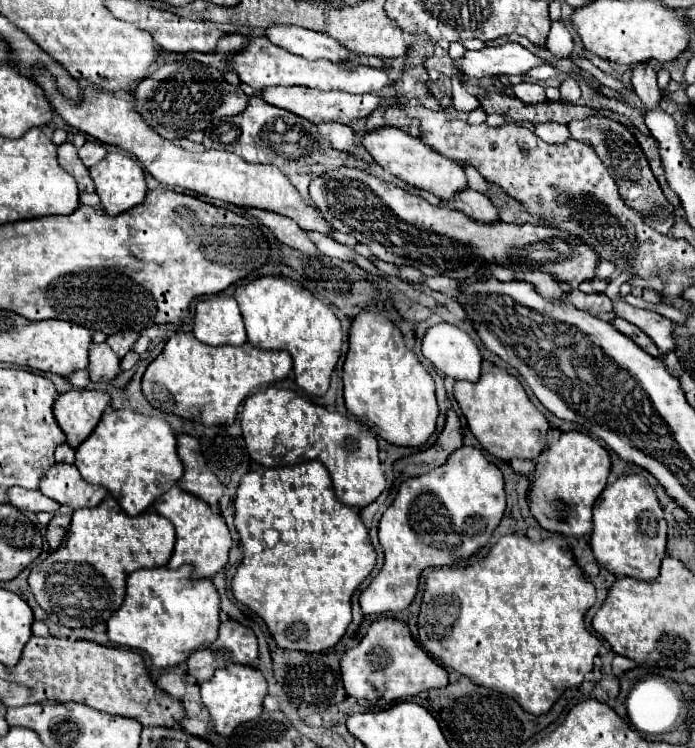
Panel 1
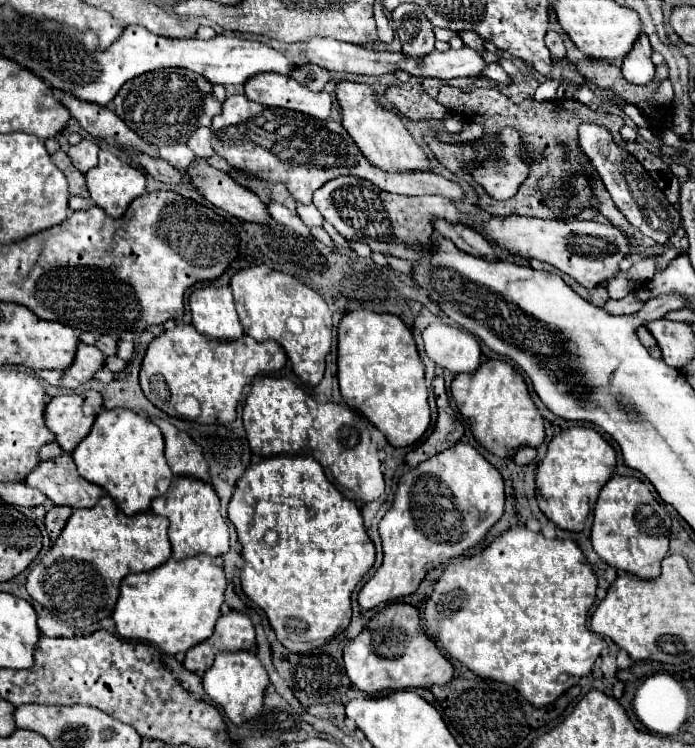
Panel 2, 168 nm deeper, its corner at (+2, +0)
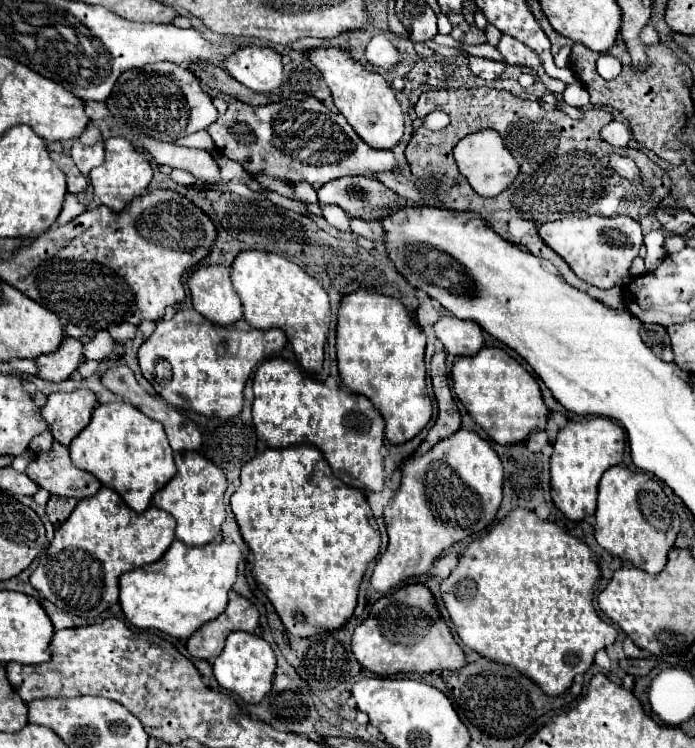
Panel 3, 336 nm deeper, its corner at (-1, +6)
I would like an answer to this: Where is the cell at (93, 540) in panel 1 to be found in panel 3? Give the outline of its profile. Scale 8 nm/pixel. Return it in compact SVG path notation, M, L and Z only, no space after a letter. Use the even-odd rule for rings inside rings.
M102 487L96 495L78 501L68 521L64 521L58 527L52 543L46 549L48 559L38 559L38 567L30 575L30 585L38 593L44 593L44 597L50 603L68 611L70 615L92 619L118 603L116 589L118 589L118 577L122 573L158 561L172 545L172 541L174 541L174 517L170 513L158 507L148 507L144 513L136 513L120 499L120 495L116 495L116 491Z

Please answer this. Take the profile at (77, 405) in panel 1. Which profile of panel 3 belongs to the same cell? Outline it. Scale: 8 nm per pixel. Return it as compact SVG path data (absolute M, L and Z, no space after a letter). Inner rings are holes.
M90 389L52 393L42 407L42 419L48 423L52 437L68 447L70 441L90 423L94 407L96 395Z

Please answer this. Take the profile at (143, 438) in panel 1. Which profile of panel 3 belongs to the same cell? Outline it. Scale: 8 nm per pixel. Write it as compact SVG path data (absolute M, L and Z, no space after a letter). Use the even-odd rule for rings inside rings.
M126 401L96 405L88 427L70 443L70 455L78 469L98 477L104 487L114 489L138 513L146 511L154 493L176 475L164 427Z

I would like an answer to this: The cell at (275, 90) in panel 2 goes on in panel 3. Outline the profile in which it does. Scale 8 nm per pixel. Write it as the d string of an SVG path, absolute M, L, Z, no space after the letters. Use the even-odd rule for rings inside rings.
M240 47L226 57L224 65L234 79L254 91L270 93L282 85L280 53L270 47Z

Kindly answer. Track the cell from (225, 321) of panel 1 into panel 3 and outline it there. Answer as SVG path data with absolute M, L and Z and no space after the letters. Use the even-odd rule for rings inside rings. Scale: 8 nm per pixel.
M222 265L198 267L188 277L194 309L218 325L242 319L242 303L230 283L230 271Z

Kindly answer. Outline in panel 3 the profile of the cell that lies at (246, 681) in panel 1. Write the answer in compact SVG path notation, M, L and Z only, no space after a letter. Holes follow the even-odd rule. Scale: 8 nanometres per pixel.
M234 631L228 635L224 651L214 659L214 677L220 687L238 693L246 703L260 703L272 687L272 677L276 669L276 655L272 647L254 633Z

